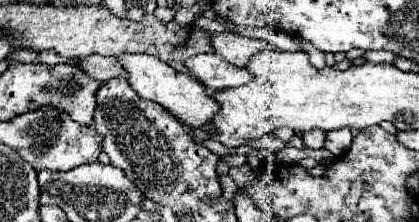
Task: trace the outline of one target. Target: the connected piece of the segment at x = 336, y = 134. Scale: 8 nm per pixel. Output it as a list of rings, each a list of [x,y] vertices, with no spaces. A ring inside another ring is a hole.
[[[349,128],[329,132],[329,152],[335,156],[343,156],[345,150],[349,150],[351,140],[353,140],[353,132]]]

